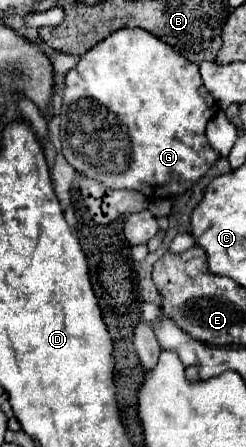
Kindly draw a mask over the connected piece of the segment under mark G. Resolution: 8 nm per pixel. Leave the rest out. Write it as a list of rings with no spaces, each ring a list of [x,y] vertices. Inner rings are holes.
[[[122,28],[88,50],[66,74],[60,112],[62,154],[74,170],[106,184],[110,190],[138,190],[148,198],[178,196],[190,190],[220,158],[206,138],[206,124],[216,112],[218,104],[204,88],[194,62],[150,32]]]

